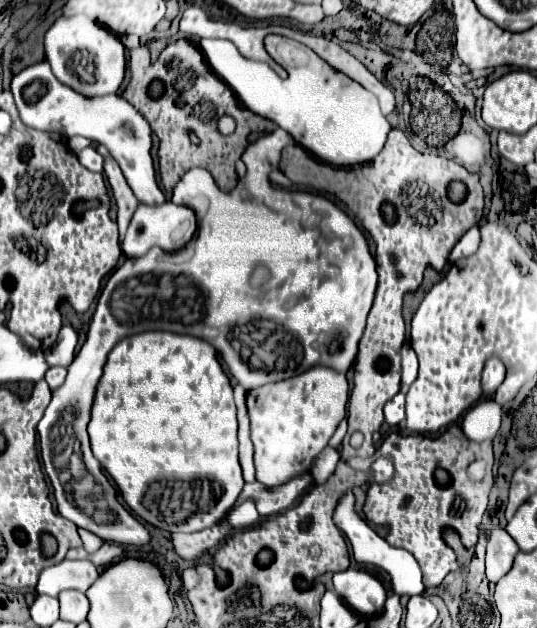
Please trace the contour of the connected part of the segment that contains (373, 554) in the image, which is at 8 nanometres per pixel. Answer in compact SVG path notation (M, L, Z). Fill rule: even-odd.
M345 492L333 512L333 522L335 526L349 538L351 542L351 550L353 550L353 558L359 562L359 564L373 564L373 566L379 566L383 568L385 572L391 574L391 586L393 586L393 592L397 596L415 596L415 594L423 594L423 580L421 580L421 568L417 564L417 560L413 558L411 552L405 552L401 548L395 548L395 546L389 546L381 536L377 536L377 532L373 528L367 526L367 522L355 512L355 496L353 492Z

